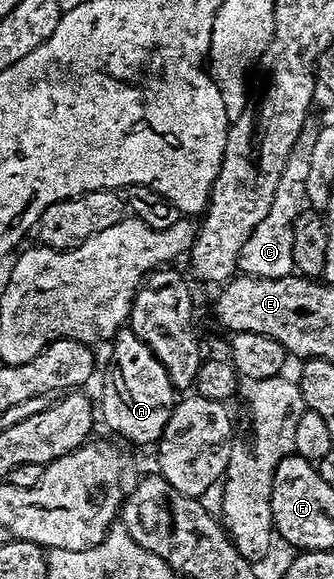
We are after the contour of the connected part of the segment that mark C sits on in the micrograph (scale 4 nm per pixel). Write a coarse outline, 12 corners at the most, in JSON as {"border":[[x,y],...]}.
{"border":[[304,129],[284,163],[267,216],[240,249],[238,270],[294,272],[294,222],[318,130]]}

